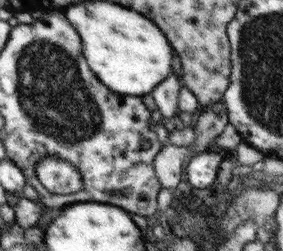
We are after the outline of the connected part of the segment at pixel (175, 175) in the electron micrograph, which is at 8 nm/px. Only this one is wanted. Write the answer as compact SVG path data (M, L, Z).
M166 144L155 156L153 165L161 188L175 189L180 184L182 174L182 160L187 156L187 147Z

